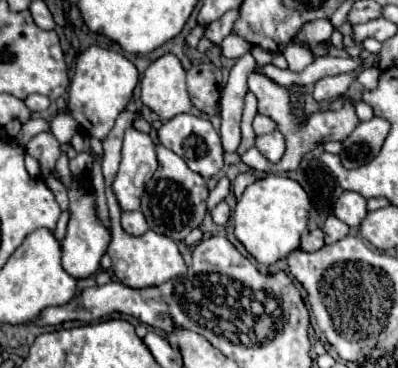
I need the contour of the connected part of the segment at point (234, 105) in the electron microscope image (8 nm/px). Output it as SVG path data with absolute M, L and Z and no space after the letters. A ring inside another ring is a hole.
M250 53L240 57L236 65L230 69L228 81L222 89L222 127L220 127L220 137L226 153L234 153L240 145L240 119L242 119L242 109L244 109L244 97L248 93L248 75L256 67L256 61Z

